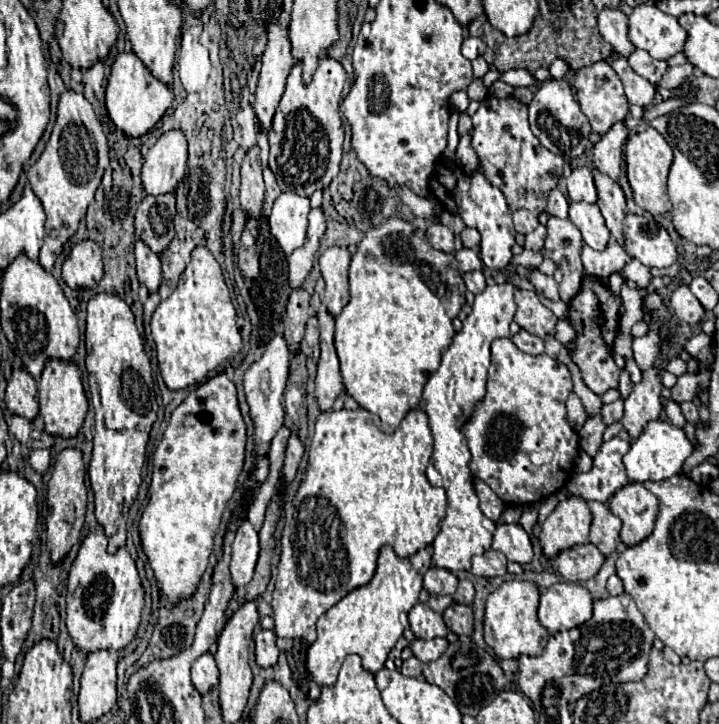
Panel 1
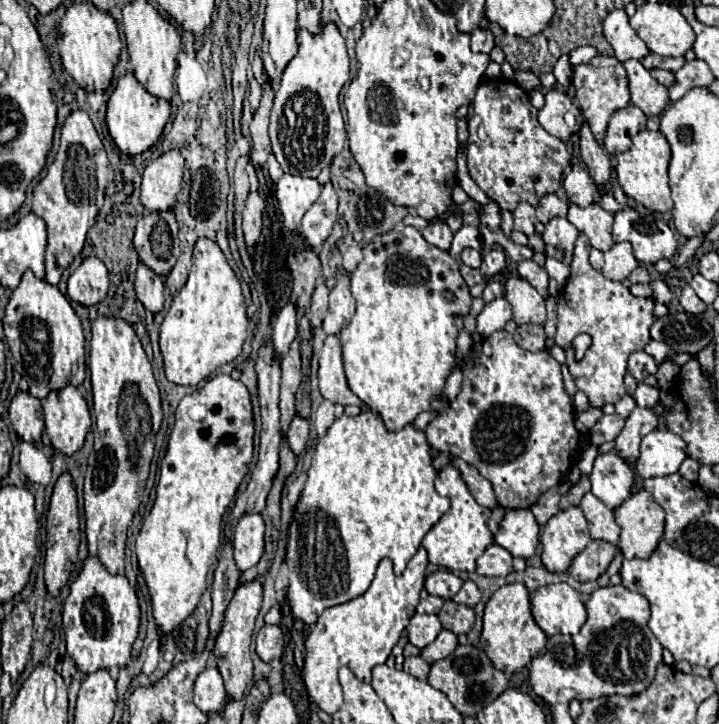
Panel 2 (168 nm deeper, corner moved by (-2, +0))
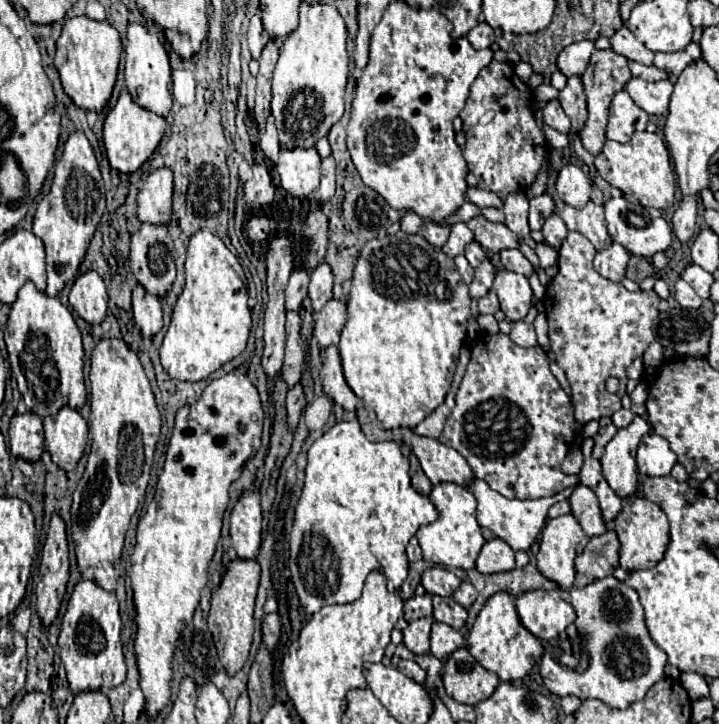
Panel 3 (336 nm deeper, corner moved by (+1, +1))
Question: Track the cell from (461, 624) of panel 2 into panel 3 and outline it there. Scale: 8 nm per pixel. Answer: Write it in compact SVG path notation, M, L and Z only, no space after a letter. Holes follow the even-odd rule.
M433 597L433 617L435 621L447 623L453 629L461 629L467 619L467 611L453 601L453 597Z

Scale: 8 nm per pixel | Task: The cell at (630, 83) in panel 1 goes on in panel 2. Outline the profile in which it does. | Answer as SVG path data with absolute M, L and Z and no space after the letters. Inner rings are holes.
M626 60L624 68L628 72L632 104L646 116L658 116L668 104L668 90L658 84L638 60Z

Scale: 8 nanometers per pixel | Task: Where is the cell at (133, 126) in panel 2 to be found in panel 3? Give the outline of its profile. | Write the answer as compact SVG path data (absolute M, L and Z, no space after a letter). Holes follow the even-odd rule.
M127 91L121 93L117 105L109 111L103 127L103 143L109 165L119 173L133 173L137 171L157 149L161 137L165 133L165 119L135 105Z

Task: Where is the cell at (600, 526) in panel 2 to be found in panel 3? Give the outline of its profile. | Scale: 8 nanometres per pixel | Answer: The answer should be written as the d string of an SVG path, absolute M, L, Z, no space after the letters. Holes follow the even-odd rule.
M577 485L569 497L569 505L571 505L571 513L573 517L579 521L579 525L583 527L583 531L593 537L593 535L601 535L603 531L607 531L603 517L601 517L601 509L599 509L599 501L593 493L593 489L585 487L585 485Z

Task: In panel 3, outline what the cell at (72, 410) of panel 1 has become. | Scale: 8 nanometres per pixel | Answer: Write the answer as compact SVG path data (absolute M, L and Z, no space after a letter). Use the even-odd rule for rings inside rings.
M63 407L57 415L43 419L45 447L57 467L73 471L87 447L87 423L79 411Z

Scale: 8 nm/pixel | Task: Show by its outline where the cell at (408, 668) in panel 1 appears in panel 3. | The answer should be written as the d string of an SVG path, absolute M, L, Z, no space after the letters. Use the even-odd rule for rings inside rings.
M399 661L399 671L403 673L403 675L407 675L407 677L411 677L413 681L417 681L419 685L423 685L425 683L425 677L427 677L427 673L415 663L415 661Z

